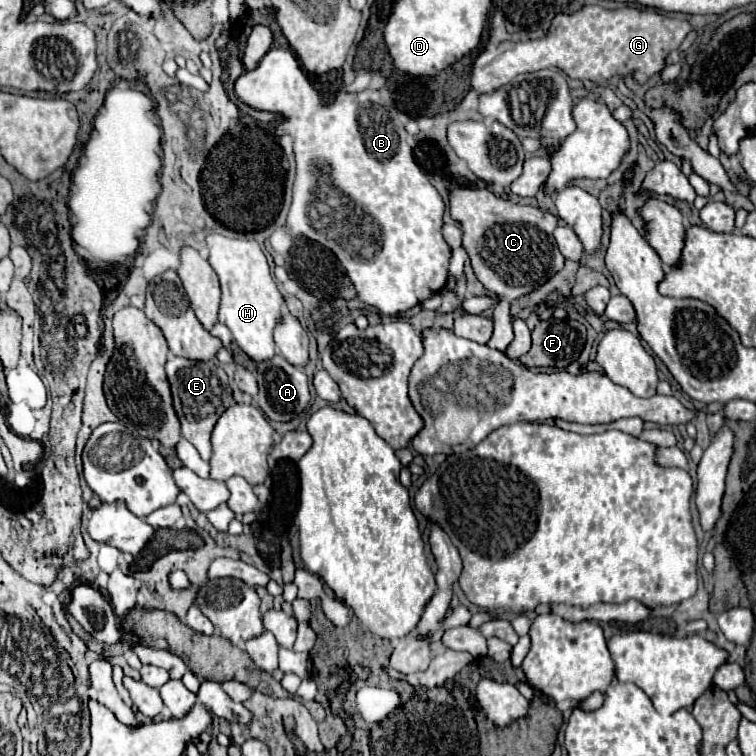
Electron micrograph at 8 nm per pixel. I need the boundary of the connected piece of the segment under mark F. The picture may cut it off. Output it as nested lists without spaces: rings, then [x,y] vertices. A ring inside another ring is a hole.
[[[542,320],[532,330],[532,348],[520,358],[520,362],[528,368],[566,368],[580,356],[584,340],[586,328],[576,320]]]

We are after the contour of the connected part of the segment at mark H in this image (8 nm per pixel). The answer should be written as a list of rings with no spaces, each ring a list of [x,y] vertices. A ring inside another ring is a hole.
[[[208,234],[208,262],[214,268],[214,272],[220,278],[222,286],[222,302],[218,320],[226,324],[238,342],[238,346],[256,362],[268,360],[276,354],[272,330],[280,320],[280,306],[282,306],[282,294],[276,288],[276,282],[272,278],[270,266],[266,262],[264,252],[256,242],[250,240],[234,240],[226,238],[222,234]]]

